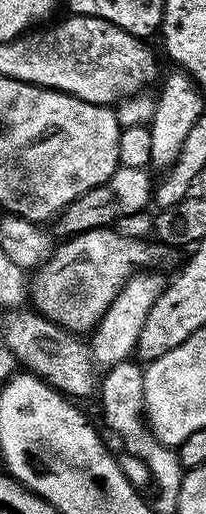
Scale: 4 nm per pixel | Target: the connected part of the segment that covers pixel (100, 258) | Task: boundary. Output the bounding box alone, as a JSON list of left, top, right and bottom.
[28,227,163,332]

